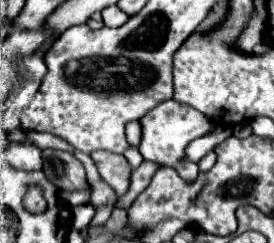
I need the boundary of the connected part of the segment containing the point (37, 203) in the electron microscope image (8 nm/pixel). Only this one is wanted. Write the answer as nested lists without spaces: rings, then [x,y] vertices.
[[[28,186],[22,202],[24,202],[24,208],[32,214],[40,214],[46,210],[46,200],[44,200],[42,190],[38,186]]]

